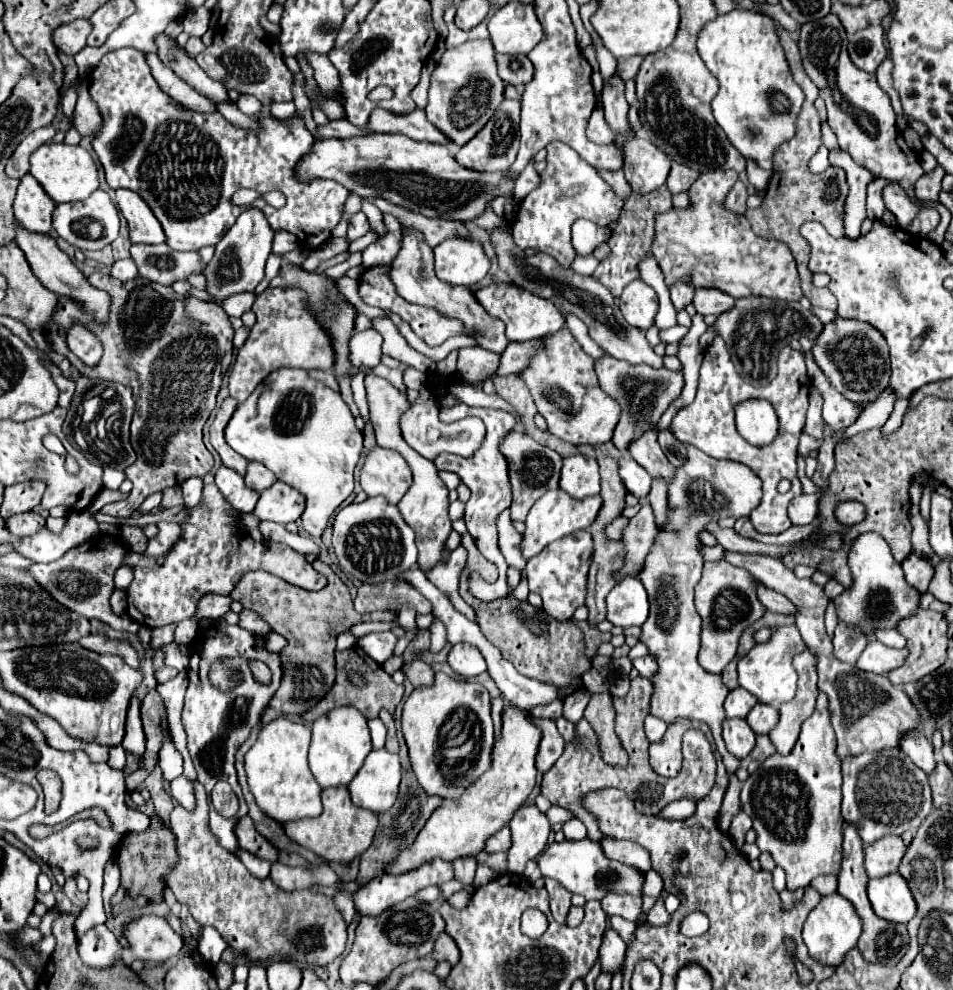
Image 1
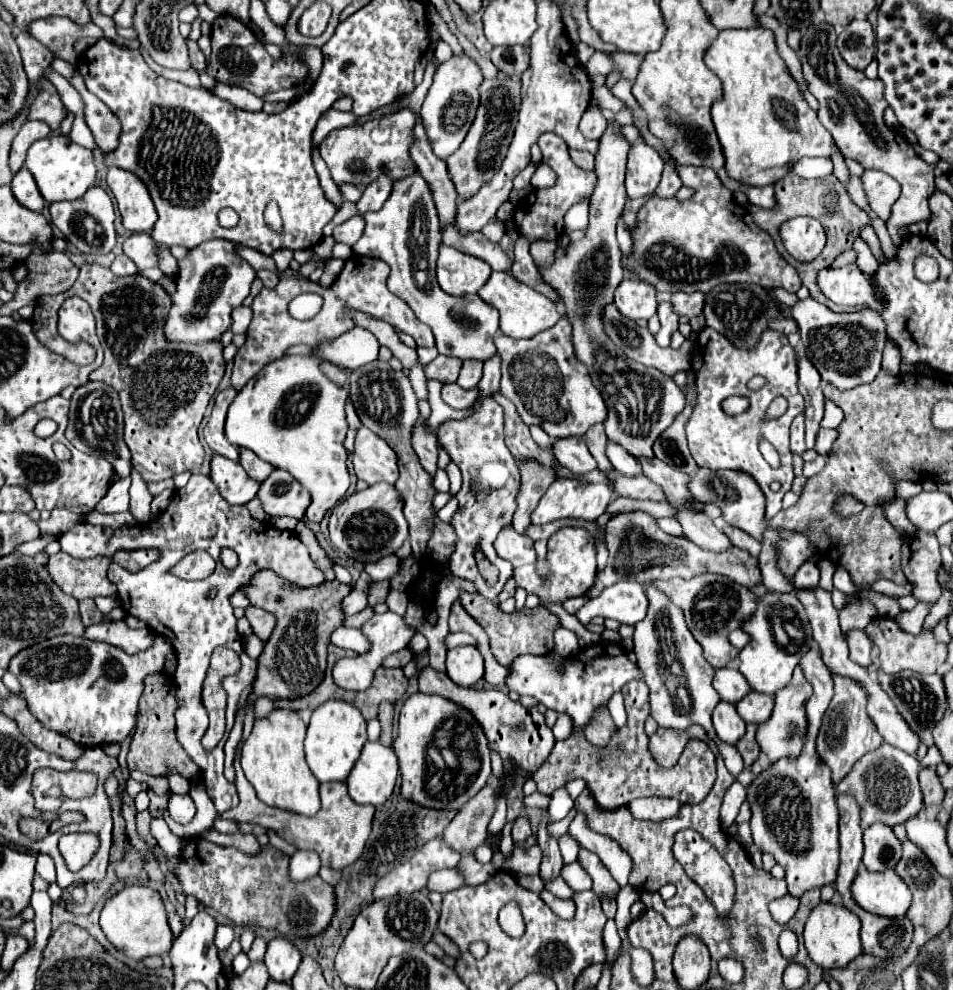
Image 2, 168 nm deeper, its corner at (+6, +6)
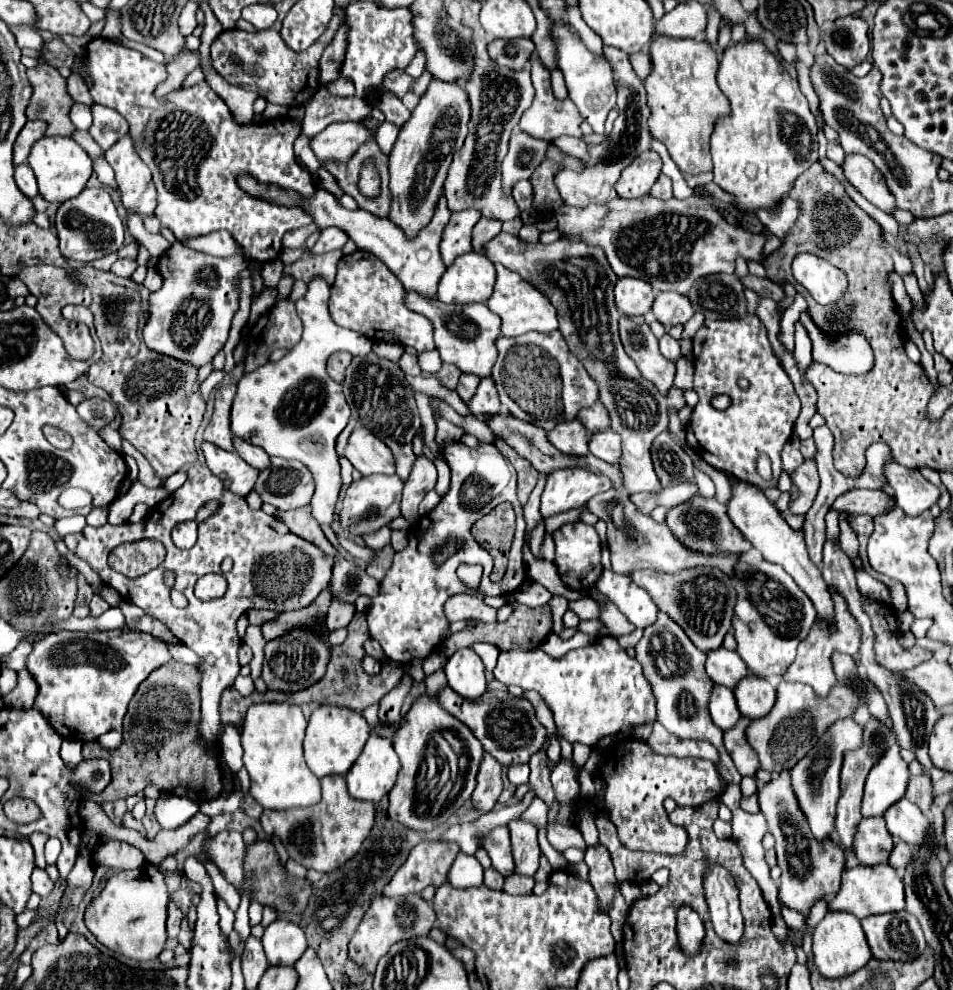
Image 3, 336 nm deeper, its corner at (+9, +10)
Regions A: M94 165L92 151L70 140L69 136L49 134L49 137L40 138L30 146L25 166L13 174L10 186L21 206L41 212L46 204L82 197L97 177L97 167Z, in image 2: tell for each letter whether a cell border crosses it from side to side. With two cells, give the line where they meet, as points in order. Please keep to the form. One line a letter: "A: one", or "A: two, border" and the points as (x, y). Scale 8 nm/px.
A: two, border (24, 166), (33, 176), (39, 193), (47, 203)

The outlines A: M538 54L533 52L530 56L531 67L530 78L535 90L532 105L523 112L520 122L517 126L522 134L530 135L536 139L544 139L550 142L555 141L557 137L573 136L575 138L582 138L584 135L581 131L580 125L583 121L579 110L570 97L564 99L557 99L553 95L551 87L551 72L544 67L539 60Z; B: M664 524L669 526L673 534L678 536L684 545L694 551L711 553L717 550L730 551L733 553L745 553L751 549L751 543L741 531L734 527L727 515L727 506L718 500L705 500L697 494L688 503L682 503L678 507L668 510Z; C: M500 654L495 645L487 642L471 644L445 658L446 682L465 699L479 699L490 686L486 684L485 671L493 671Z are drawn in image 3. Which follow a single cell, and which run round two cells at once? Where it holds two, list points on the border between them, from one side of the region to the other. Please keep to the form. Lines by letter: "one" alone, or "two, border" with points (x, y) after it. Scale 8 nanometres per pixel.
A: one
B: one
C: two, border (469, 648), (480, 658), (486, 669)

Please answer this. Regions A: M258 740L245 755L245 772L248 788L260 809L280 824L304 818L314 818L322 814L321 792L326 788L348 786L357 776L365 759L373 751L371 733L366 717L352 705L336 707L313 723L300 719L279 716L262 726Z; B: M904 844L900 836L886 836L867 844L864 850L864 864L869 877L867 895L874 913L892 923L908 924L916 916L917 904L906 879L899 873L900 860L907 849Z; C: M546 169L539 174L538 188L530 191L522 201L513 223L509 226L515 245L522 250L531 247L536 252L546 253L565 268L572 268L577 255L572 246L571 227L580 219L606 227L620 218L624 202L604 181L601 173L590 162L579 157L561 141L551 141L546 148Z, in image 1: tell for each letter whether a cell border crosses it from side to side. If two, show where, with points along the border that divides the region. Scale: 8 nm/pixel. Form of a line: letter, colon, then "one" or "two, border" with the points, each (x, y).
A: two, border (310, 725), (310, 741), (306, 759), (311, 774), (322, 789)
B: two, border (898, 870), (883, 876), (869, 878)
C: one

